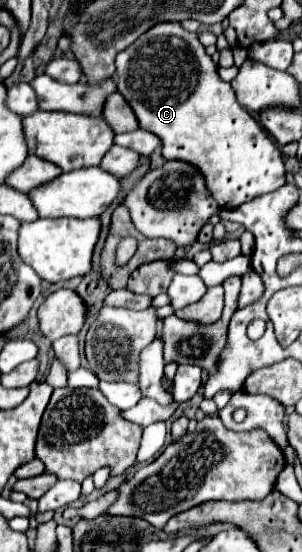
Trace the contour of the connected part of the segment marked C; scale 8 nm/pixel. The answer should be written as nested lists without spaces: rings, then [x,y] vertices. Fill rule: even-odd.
[[[160,23],[148,33],[138,37],[128,49],[116,57],[116,87],[132,107],[138,127],[154,133],[162,143],[164,161],[178,159],[194,165],[222,209],[234,209],[258,195],[270,193],[286,183],[286,169],[282,163],[282,153],[270,139],[270,135],[260,129],[258,121],[238,105],[234,89],[224,83],[218,75],[218,67],[206,53],[204,45],[198,41],[196,33],[188,33],[180,23]]]

